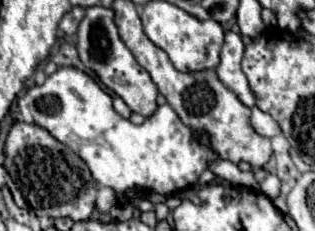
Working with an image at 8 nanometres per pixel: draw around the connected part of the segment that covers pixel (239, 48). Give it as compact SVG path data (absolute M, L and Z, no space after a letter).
M227 32L225 34L225 44L221 48L221 62L217 66L217 76L219 80L231 88L241 100L243 104L247 104L249 108L253 106L255 102L255 96L249 88L249 82L247 78L243 76L243 70L241 70L241 58L243 58L243 42L241 42L241 36L235 34L235 32Z

